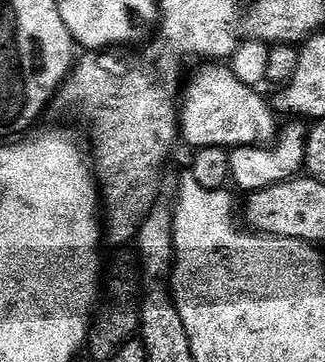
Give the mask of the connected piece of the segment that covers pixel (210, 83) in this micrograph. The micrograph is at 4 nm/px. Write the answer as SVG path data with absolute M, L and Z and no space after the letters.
M205 63L202 64L200 67L197 67L197 70L192 73L191 76L184 82L183 85L183 100L180 102L179 105L179 137L182 142L185 141L187 144L190 145L190 150L196 151L198 149L206 149L207 147L219 147L220 149L228 149L230 151L234 149L238 149L239 147L247 147L248 145L264 145L268 146L270 142L276 138L279 132L279 124L277 125L278 118L275 116L275 110L270 104L268 100L265 101L263 98L257 94L258 90L254 88L252 85L248 85L247 83L243 83L237 78L236 72L232 68L228 69L228 64L225 63Z

